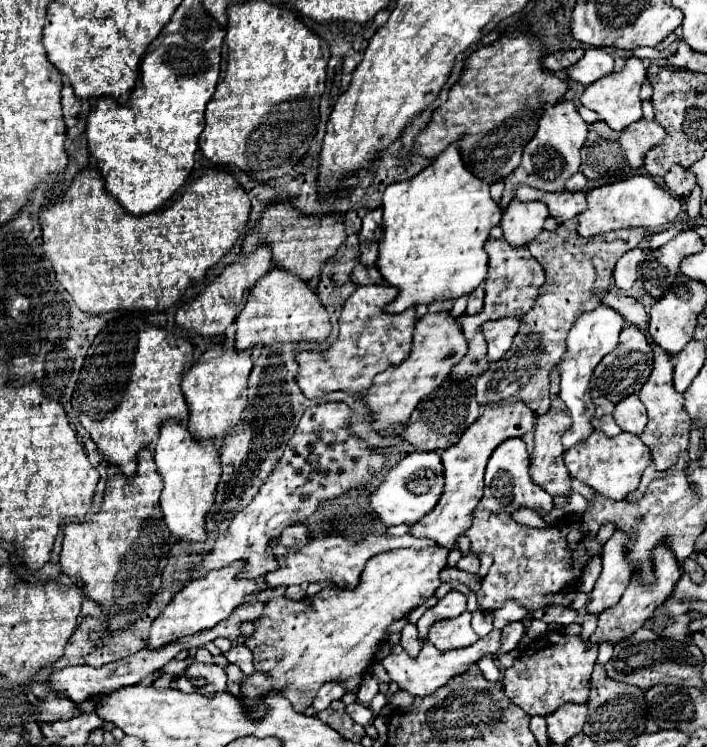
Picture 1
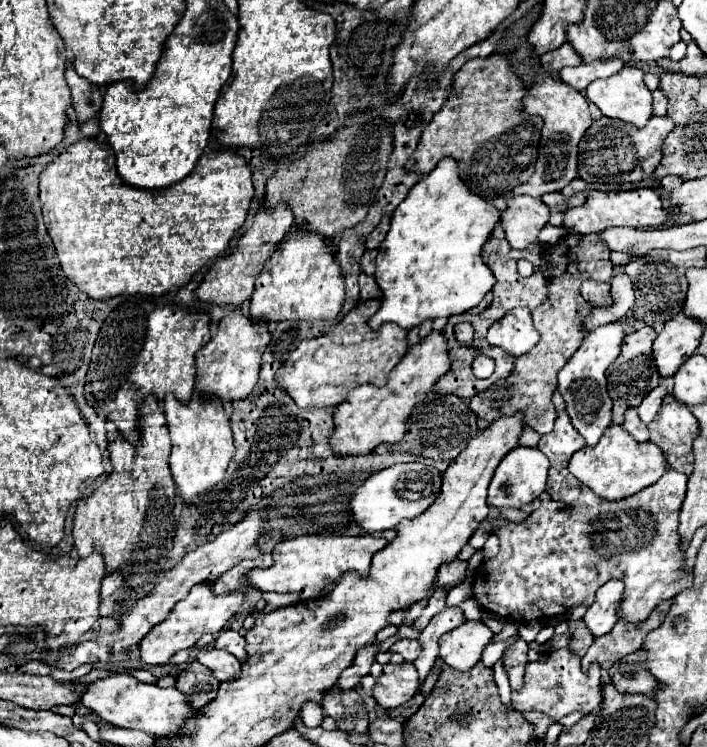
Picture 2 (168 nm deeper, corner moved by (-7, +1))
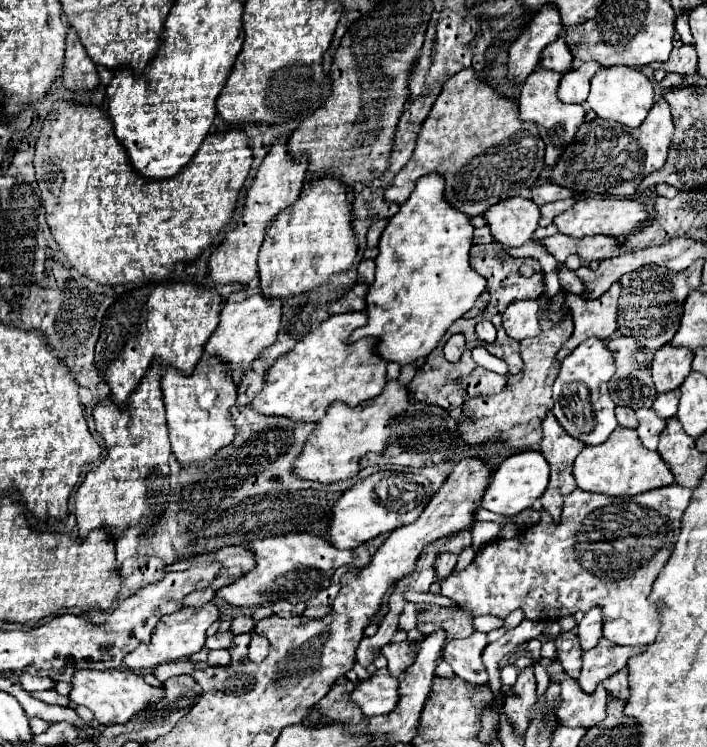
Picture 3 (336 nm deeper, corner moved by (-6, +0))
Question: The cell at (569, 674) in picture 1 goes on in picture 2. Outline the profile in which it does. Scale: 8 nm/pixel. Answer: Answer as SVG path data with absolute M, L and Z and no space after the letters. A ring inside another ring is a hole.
M559 648L543 654L537 662L527 664L525 684L519 692L513 692L511 698L519 712L539 710L551 716L555 722L575 710L589 714L601 704L601 668L593 664L589 674L585 674L581 670L581 658L575 656L569 648Z

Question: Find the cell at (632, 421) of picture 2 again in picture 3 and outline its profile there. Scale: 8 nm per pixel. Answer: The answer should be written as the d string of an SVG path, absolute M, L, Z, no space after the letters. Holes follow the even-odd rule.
M638 409L636 417L638 417L638 429L636 431L638 431L642 445L646 449L654 451L658 447L658 437L660 437L662 429L666 427L666 419L658 417L650 409Z

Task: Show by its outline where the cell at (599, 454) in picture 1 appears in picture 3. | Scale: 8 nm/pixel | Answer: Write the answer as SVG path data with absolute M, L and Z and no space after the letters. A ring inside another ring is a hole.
M616 427L602 445L596 445L596 447L586 445L580 451L580 455L574 461L574 479L578 489L614 495L614 497L638 495L638 493L674 483L674 475L670 467L662 461L660 453L648 451L638 441L638 433L634 429L624 429L624 427Z

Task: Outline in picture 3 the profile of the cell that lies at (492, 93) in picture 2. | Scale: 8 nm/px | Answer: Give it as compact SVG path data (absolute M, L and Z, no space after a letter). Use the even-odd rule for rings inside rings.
M474 69L458 71L444 83L418 133L412 159L396 175L394 185L386 189L384 199L404 203L416 181L432 171L444 175L450 203L470 217L482 215L488 207L534 187L544 173L544 145L538 125L520 121L516 101L500 97L488 81L476 77Z

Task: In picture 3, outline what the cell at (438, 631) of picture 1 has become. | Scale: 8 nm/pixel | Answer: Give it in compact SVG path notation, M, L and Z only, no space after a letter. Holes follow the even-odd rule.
M474 631L466 639L450 639L442 651L442 659L464 681L474 683L474 685L484 685L488 683L488 675L484 671L480 655L486 645L488 645L486 633Z

